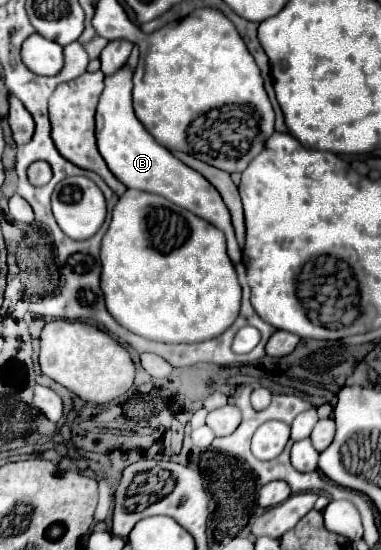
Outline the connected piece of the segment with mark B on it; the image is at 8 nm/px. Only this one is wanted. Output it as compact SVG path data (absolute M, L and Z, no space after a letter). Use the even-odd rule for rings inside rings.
M122 65L112 77L104 79L104 91L100 95L100 103L96 109L96 139L98 149L108 163L110 171L132 189L148 191L170 199L172 203L196 213L200 219L206 219L226 235L228 257L234 265L242 263L242 253L238 241L234 237L234 227L230 221L230 211L222 201L218 189L198 171L184 165L178 157L174 157L166 147L162 147L134 115L132 109L132 71L128 65Z

